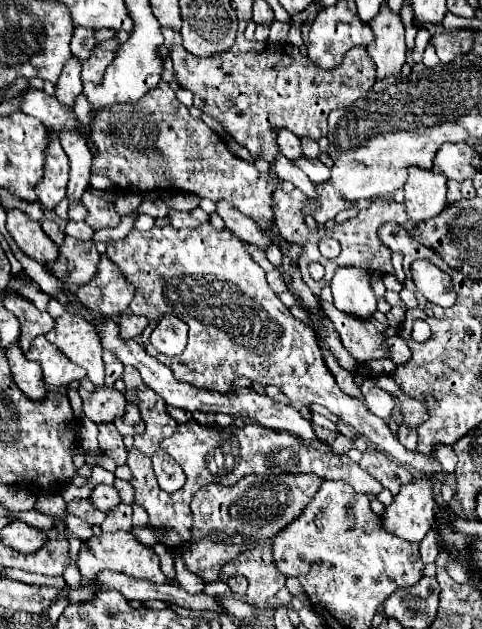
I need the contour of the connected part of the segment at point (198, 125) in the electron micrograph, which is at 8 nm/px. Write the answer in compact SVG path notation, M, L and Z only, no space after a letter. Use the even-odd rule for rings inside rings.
M166 81L150 89L136 103L114 103L92 111L90 133L86 135L70 107L48 97L44 91L24 91L22 111L40 119L52 131L80 131L88 143L94 143L92 173L108 177L118 189L128 193L146 193L154 189L186 191L210 201L230 201L238 211L254 217L262 229L272 225L272 187L270 173L260 173L254 165L234 157L220 137L202 121L190 117L188 109L176 101L176 93Z

